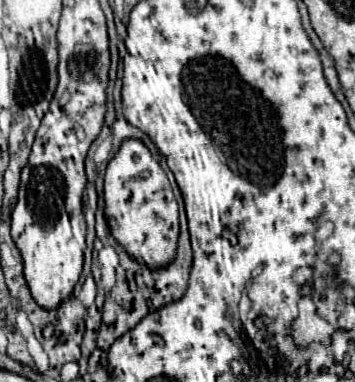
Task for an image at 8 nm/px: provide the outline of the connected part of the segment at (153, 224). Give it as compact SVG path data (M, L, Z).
M135 138L121 142L119 150L107 164L105 172L105 218L111 236L131 256L139 258L143 266L159 270L175 258L179 240L179 212L173 198L167 174L161 170L149 148Z

